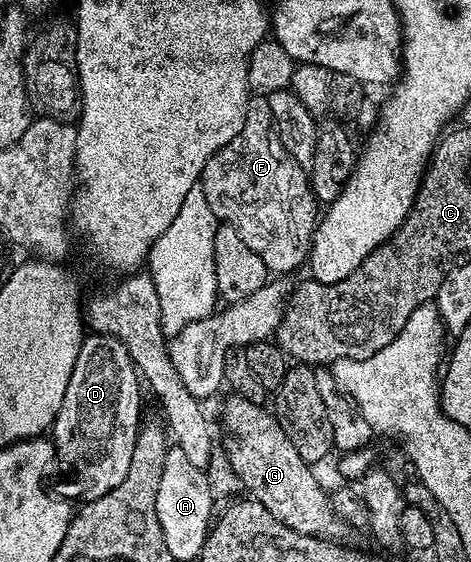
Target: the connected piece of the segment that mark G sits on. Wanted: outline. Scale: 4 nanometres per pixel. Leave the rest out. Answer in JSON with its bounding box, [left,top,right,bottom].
[224,395,348,541]

